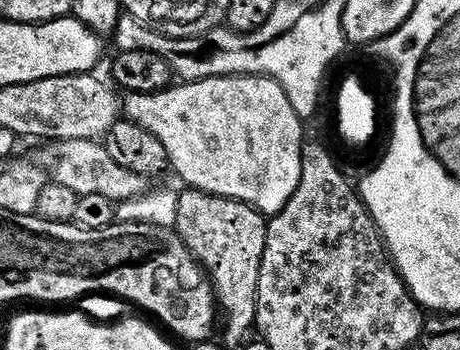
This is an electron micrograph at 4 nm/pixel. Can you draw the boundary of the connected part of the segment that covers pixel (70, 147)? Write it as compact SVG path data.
M61 140L52 143L48 148L51 149L37 157L40 167L49 173L54 183L69 186L73 194L101 194L110 200L122 202L135 196L144 196L149 191L148 177L133 174L133 170L125 170L125 166L117 166L106 143L97 140Z

